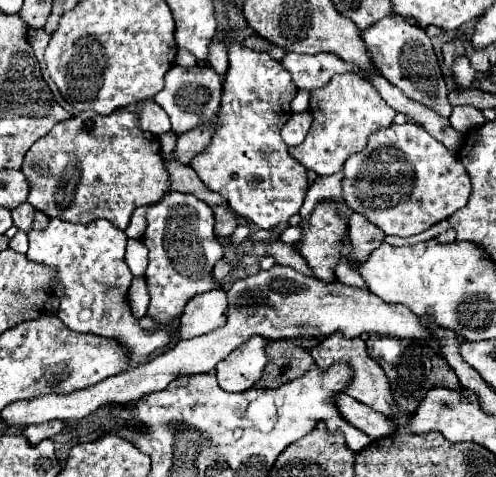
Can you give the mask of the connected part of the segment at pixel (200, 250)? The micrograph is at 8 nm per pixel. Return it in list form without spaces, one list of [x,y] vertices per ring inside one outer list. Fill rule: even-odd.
[[[174,191],[166,193],[158,203],[146,207],[146,223],[148,227],[142,235],[142,241],[150,251],[148,269],[144,273],[150,293],[146,317],[158,325],[170,325],[194,295],[218,287],[212,279],[212,267],[222,259],[224,251],[212,231],[212,209],[194,195]]]

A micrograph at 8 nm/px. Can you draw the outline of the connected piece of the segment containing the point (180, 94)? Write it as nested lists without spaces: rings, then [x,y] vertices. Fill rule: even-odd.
[[[198,63],[194,67],[174,65],[166,73],[166,85],[154,97],[154,101],[168,113],[172,131],[176,135],[182,135],[216,117],[218,105],[220,105],[220,93],[222,93],[222,83],[220,83],[220,75],[214,71],[214,67],[210,67],[206,63]]]

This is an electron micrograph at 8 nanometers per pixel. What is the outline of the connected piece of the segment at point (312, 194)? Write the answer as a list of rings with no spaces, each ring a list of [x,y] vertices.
[[[338,171],[336,175],[330,175],[330,177],[316,177],[312,181],[312,185],[308,187],[308,193],[306,193],[306,199],[304,199],[304,205],[300,209],[300,215],[302,219],[306,221],[308,215],[314,211],[314,205],[322,199],[332,199],[338,203],[338,211],[344,219],[348,219],[348,207],[342,203],[342,171]]]

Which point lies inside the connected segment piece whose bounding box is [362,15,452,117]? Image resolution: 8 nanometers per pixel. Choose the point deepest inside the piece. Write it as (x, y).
(403, 53)

